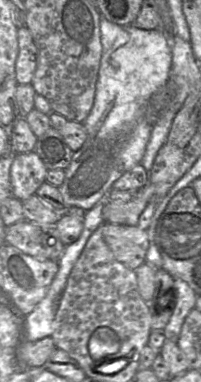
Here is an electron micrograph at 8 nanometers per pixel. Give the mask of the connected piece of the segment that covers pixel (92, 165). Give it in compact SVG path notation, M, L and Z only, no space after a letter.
M101 16L100 33L102 57L96 83L95 99L88 117L83 122L87 138L83 146L74 152L70 165L65 170L65 179L61 186L58 187L66 208L75 206L86 211L83 220L83 230L77 241L65 247L63 254L58 260L58 272L45 297L31 313L25 316L25 336L28 341L37 341L53 334L58 302L67 283L68 276L91 234L104 223L102 211L110 200L102 199L102 197L108 190L113 190L111 186L125 172L141 162L153 126L153 122L149 121L149 102L158 91L164 88L170 79L172 66L171 40L168 39L162 30L144 30L134 24L118 25Z

